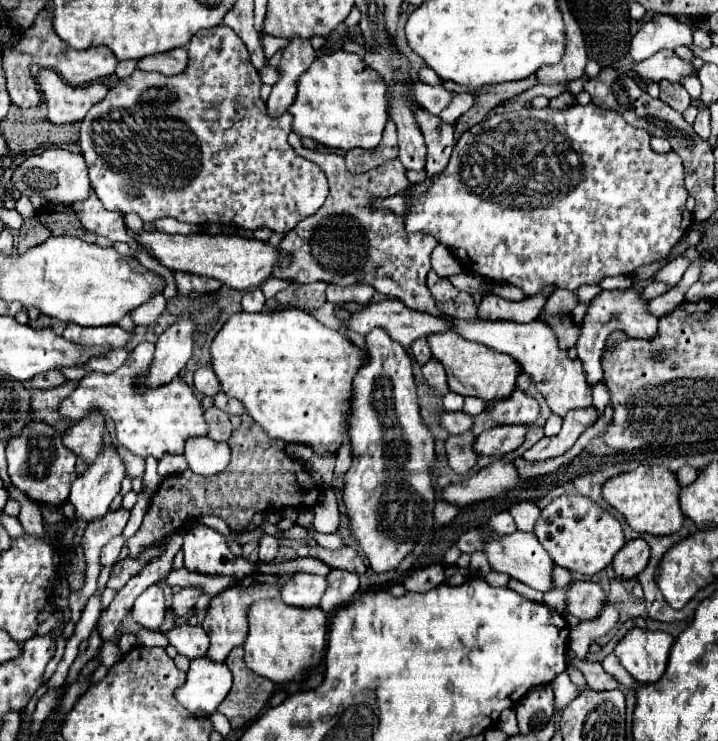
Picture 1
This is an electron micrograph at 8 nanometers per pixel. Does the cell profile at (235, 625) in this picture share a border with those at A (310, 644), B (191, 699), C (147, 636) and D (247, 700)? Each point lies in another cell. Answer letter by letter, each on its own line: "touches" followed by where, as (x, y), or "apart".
A: touches (247, 611)
B: touches (214, 660)
C: apart
D: touches (231, 650)

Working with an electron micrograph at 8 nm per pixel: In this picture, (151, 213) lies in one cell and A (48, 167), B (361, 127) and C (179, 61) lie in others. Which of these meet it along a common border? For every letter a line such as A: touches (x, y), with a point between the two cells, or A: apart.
A: touches (88, 170)
B: touches (292, 119)
C: touches (165, 73)

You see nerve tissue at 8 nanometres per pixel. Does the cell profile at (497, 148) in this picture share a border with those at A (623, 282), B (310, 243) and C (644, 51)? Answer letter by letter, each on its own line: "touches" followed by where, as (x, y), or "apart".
A: touches (613, 276)
B: touches (400, 216)
C: apart

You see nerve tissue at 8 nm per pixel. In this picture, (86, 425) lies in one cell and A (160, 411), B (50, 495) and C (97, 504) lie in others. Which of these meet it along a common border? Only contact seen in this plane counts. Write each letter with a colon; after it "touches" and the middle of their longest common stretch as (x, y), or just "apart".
A: touches (87, 416)
B: touches (72, 453)
C: touches (92, 462)

